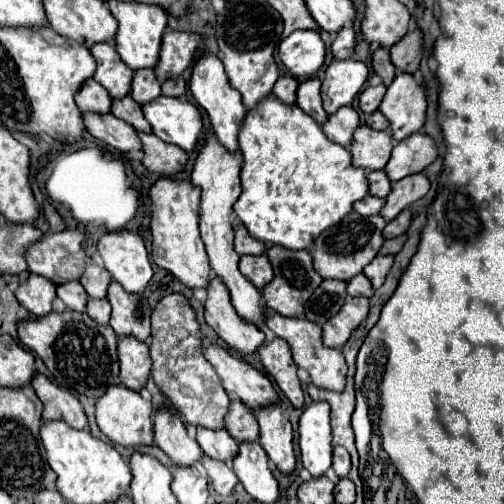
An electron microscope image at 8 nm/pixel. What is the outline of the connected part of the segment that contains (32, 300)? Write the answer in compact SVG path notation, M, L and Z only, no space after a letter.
M29 275L29 281L15 291L17 301L37 317L45 317L53 309L55 285L49 279L39 279L39 275Z

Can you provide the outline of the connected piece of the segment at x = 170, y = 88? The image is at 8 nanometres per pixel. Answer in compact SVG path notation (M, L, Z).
M175 77L163 83L163 95L167 97L183 97L187 91L187 83L183 77Z

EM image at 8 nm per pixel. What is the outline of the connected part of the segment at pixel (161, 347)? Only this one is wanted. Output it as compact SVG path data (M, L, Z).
M181 293L165 295L151 313L151 345L149 355L153 361L151 375L161 393L169 399L173 411L181 413L181 419L193 427L205 427L221 431L227 427L225 417L229 413L229 395L215 375L213 365L205 359L205 345L193 307Z

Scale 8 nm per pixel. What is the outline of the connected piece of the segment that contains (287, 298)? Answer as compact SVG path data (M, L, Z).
M269 247L267 257L275 271L275 279L263 289L267 307L283 317L301 317L307 299L323 283L323 277L313 267L313 257L309 255L309 251L289 251L285 247Z

